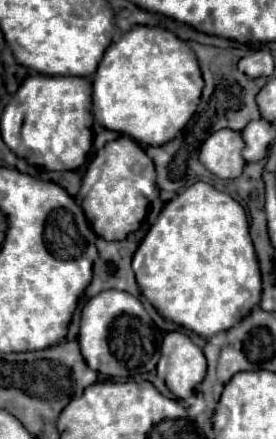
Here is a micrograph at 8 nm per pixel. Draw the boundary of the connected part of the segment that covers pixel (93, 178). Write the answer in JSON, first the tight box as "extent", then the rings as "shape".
{"extent":[80,136,158,240],"shape":[[[120,136],[96,153],[87,167],[80,190],[87,190],[82,209],[92,230],[106,240],[124,240],[130,232],[140,228],[148,210],[148,198],[158,196],[154,164],[134,140]]]}

